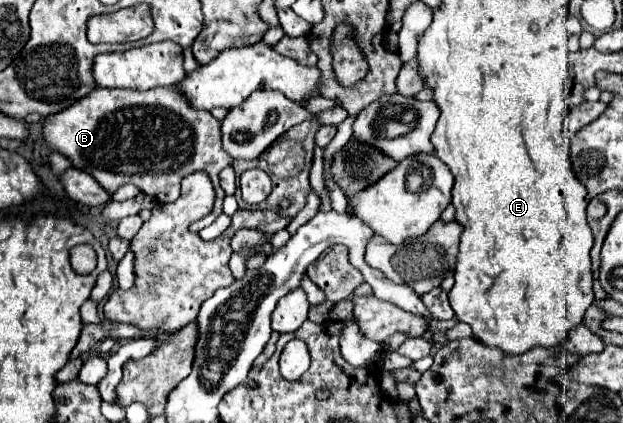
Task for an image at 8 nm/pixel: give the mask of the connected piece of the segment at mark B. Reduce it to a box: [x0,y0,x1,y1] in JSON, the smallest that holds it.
[43,88,233,232]

